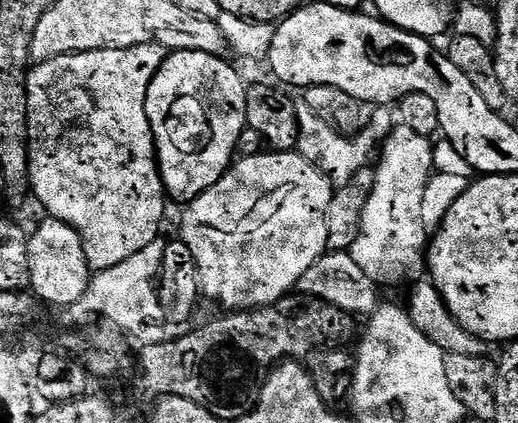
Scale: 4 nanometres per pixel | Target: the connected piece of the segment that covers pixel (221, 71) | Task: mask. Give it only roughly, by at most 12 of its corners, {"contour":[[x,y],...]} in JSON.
{"contour":[[176,50],[145,100],[168,199],[231,169],[247,86]]}

